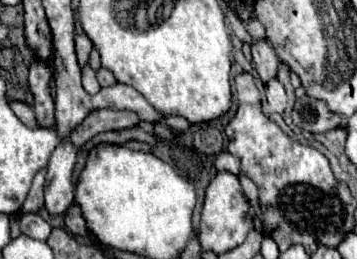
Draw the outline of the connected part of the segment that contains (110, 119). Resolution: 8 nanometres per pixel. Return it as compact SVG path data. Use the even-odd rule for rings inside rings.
M96 109L92 111L84 123L70 135L70 141L76 147L84 147L94 135L102 131L120 131L138 127L140 117L134 111L112 111L112 109Z

